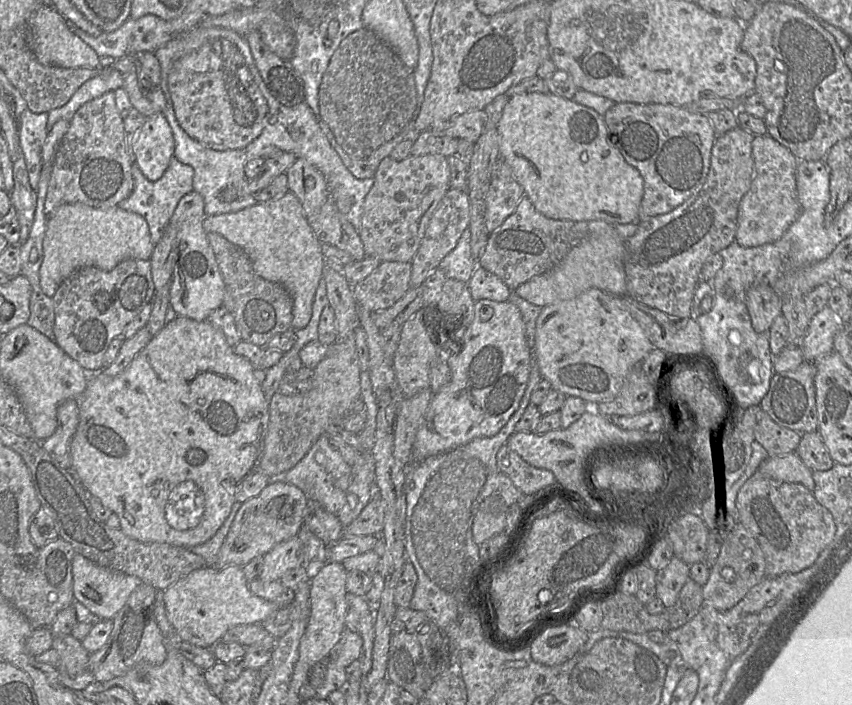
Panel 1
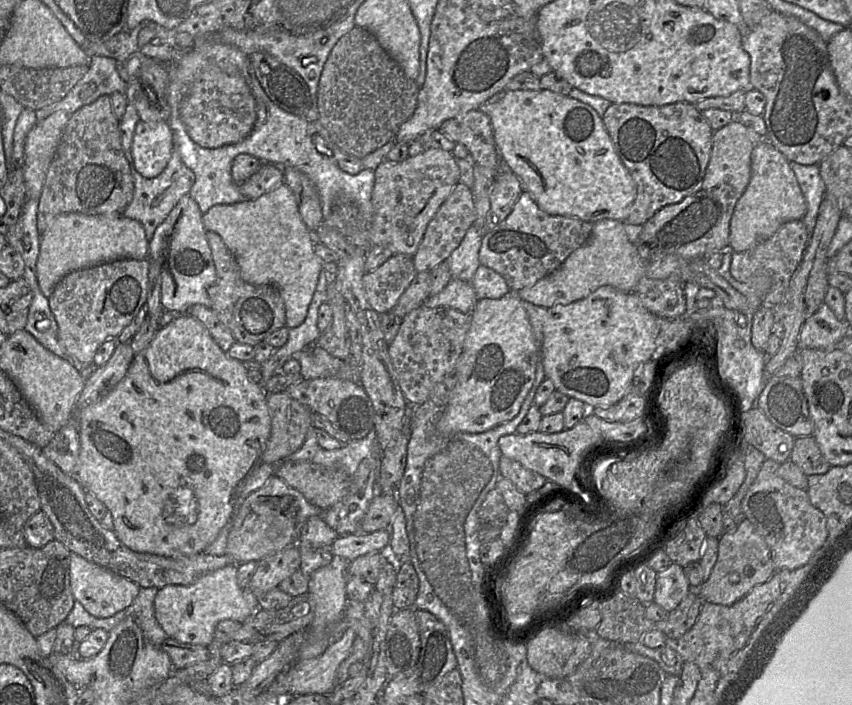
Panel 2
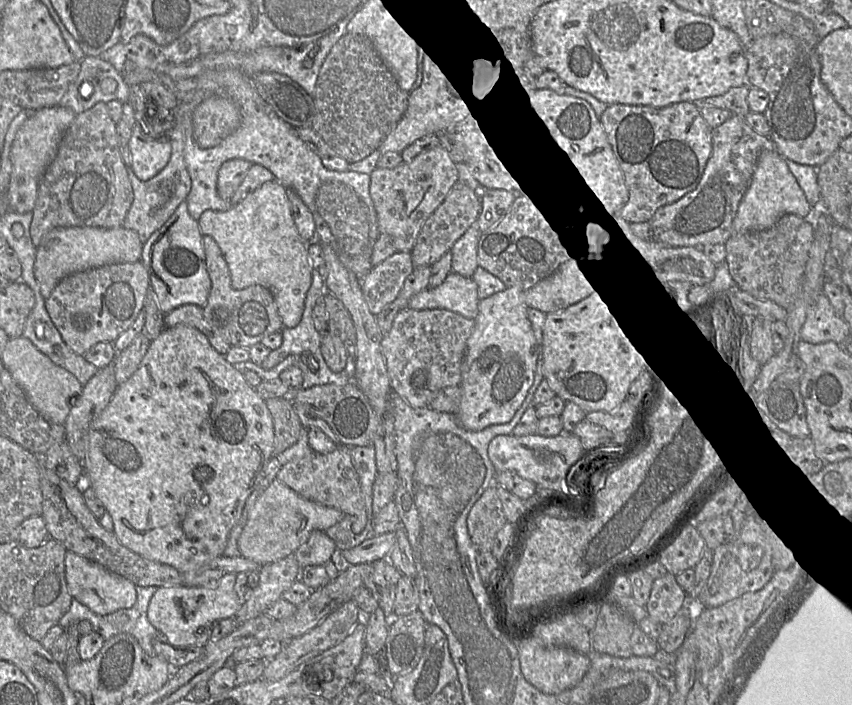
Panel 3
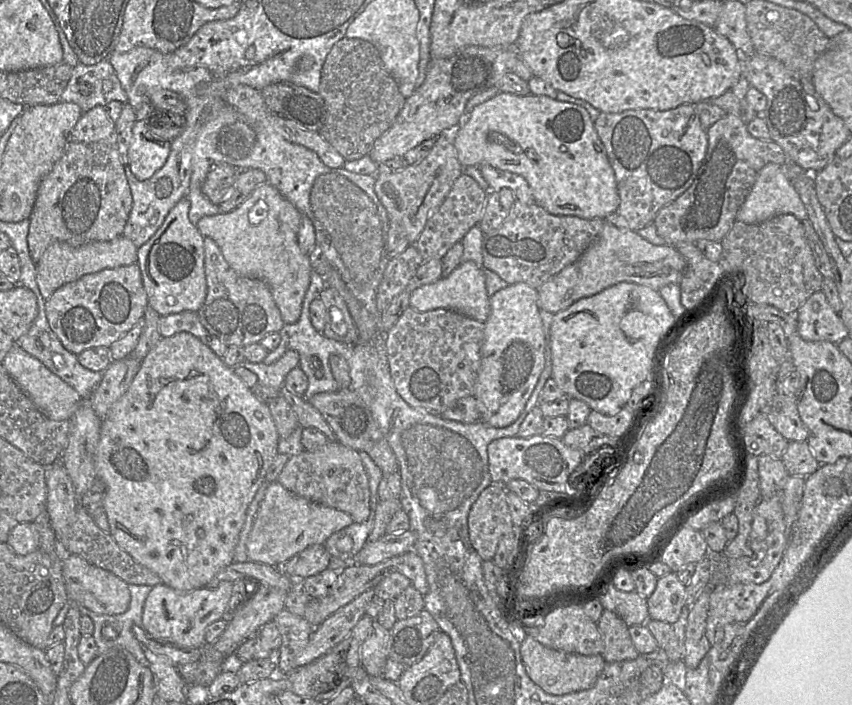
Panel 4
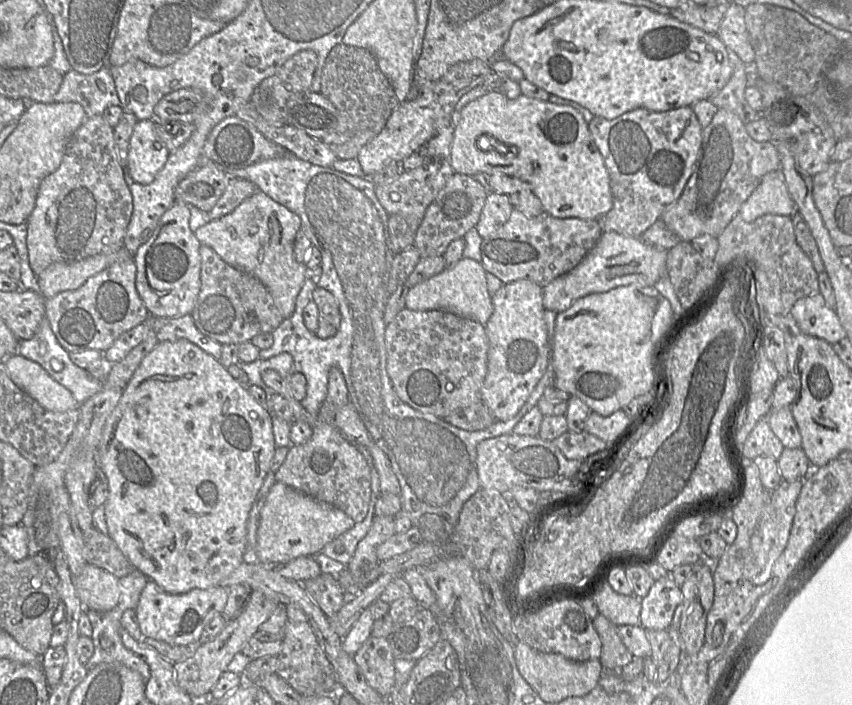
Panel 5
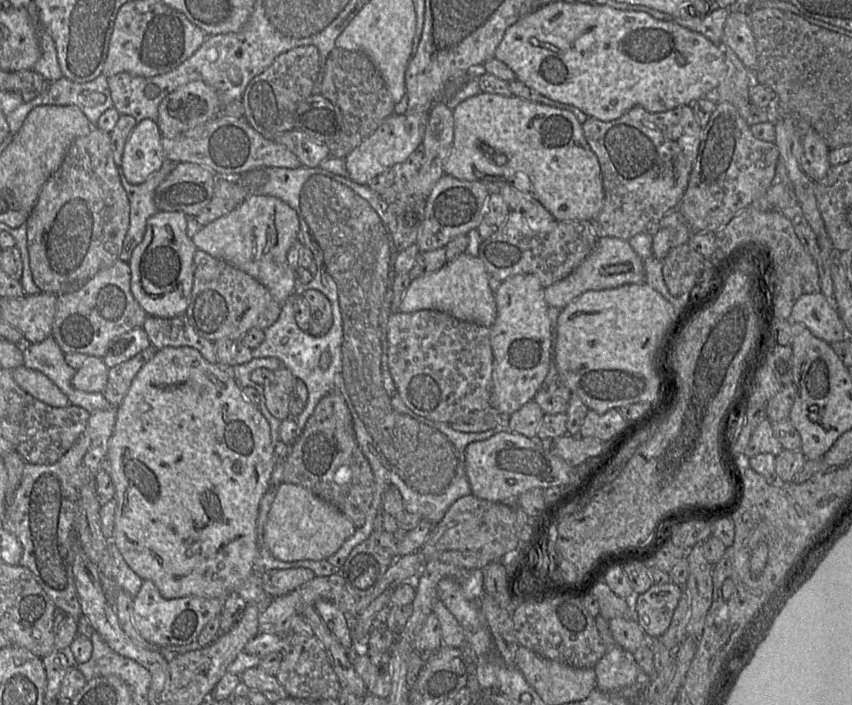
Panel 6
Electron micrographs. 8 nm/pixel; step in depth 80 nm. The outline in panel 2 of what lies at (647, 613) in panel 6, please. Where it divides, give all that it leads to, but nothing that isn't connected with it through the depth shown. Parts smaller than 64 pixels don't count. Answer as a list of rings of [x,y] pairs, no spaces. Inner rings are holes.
[[[672,562],[668,568],[657,573],[653,602],[670,612],[689,592],[690,584],[683,567]]]

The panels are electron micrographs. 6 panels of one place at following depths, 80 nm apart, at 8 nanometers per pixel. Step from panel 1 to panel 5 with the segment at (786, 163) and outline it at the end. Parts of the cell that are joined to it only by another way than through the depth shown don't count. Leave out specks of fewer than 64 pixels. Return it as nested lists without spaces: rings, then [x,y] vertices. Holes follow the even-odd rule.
[[[780,170],[767,173],[738,212],[746,223],[767,214],[792,217],[796,213],[797,206]]]

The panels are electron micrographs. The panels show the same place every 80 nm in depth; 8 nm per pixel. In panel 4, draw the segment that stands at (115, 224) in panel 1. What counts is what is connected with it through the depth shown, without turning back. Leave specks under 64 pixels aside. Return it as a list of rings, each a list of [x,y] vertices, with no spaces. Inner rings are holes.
[[[123,235],[110,241],[90,242],[78,247],[53,242],[36,264],[36,282],[40,293],[44,300],[47,300],[59,287],[76,281],[83,275],[137,263],[137,251],[138,247]]]

